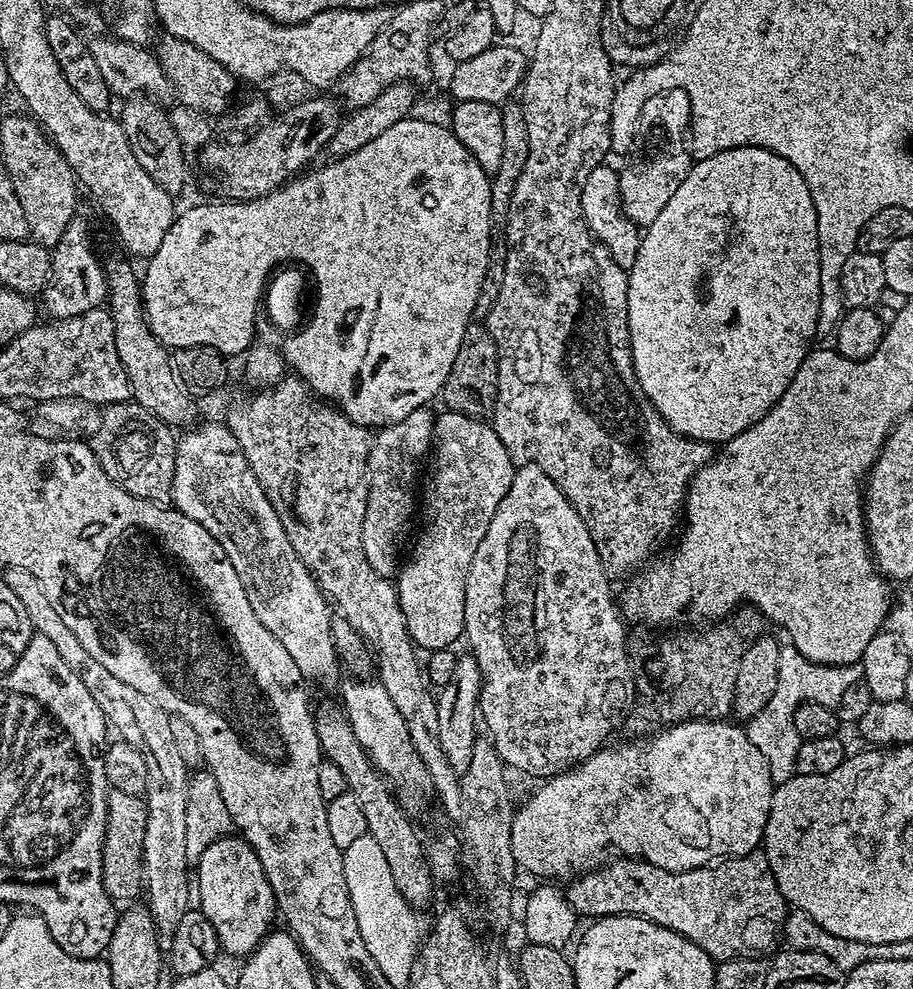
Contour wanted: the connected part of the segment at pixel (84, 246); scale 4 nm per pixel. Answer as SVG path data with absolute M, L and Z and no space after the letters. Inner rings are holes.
M73 216L66 234L62 234L59 242L50 249L52 269L42 293L42 308L49 312L53 321L84 315L87 311L101 307L108 298L108 273L92 249L92 228L82 216Z

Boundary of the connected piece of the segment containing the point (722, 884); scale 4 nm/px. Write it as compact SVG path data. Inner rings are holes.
M763 850L688 872L662 870L635 858L612 859L616 860L605 868L585 871L569 883L573 884L566 899L577 914L587 918L640 916L652 920L694 942L716 962L771 953L772 943L781 935L784 918L790 911Z

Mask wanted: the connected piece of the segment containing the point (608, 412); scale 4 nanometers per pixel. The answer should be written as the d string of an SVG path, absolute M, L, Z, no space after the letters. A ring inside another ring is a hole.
M525 71L522 91L519 93L521 96L518 96L518 100L524 110L530 146L526 150L526 166L522 166L522 174L518 174L518 182L510 198L508 220L502 226L508 249L504 252L504 273L500 276L500 289L496 292L496 301L488 312L488 329L486 329L486 335L496 348L497 360L496 403L490 413L492 429L498 434L502 446L506 446L513 465L537 464L564 491L564 497L572 503L578 518L582 518L586 530L590 530L590 538L594 538L598 558L602 562L604 571L612 578L624 575L627 577L635 573L661 551L659 548L663 546L664 539L672 531L675 533L681 523L684 497L688 495L688 483L696 477L698 469L708 464L714 455L713 445L674 431L646 398L632 365L630 326L628 325L628 272L622 266L618 266L614 258L610 258L610 254L592 237L592 231L586 226L582 214L582 186L590 175L590 170L601 167L605 163L604 155L608 151L611 153L614 148L612 99L616 97L618 87L616 79L614 72Z

